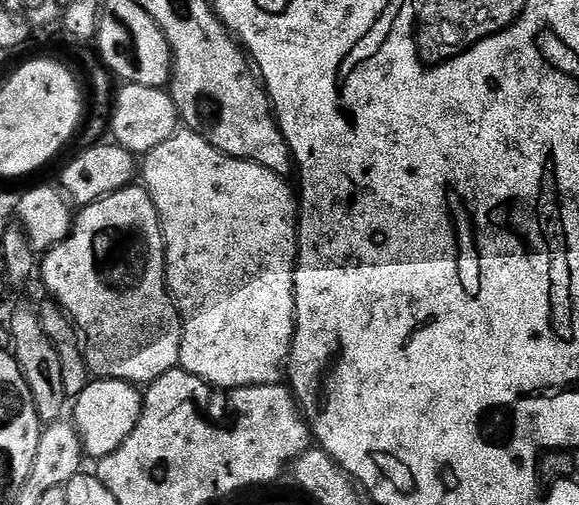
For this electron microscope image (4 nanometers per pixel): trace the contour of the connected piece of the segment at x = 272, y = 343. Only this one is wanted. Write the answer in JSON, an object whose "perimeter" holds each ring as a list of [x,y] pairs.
{"perimeter":[[[179,131],[172,134],[160,147],[145,154],[140,161],[140,177],[152,199],[162,224],[162,234],[166,244],[166,287],[174,299],[178,316],[182,319],[182,342],[178,364],[184,371],[204,379],[204,383],[223,391],[248,387],[249,385],[276,385],[283,380],[284,366],[290,359],[290,348],[294,342],[294,272],[298,266],[298,198],[295,190],[290,190],[290,181],[278,173],[268,171],[251,161],[224,155],[212,143],[202,138],[201,133]]]}

